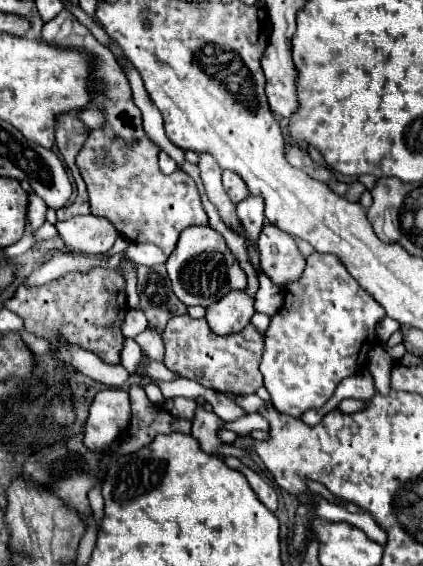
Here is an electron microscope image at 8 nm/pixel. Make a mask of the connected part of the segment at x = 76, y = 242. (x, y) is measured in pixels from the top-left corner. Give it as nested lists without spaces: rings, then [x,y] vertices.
[[[96,215],[58,221],[54,227],[58,229],[64,243],[62,253],[80,251],[88,255],[100,255],[108,251],[118,237],[118,231],[114,229],[114,225]]]

